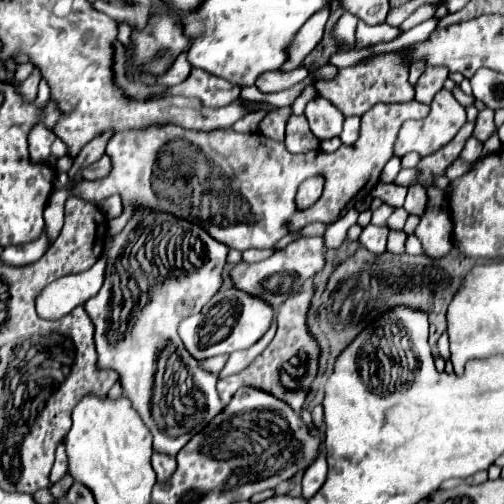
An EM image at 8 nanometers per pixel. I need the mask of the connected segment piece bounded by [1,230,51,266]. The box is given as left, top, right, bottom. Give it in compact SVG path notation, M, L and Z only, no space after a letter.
M43 230L43 234L33 242L5 248L1 258L5 264L11 264L11 266L27 266L27 264L37 262L47 252L49 244L51 244L51 240L47 240L47 232Z

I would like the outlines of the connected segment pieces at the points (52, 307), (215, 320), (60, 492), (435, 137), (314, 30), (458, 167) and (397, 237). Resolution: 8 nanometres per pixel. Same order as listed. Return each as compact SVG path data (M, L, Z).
M99 258L91 270L65 276L47 284L35 300L37 314L41 318L55 320L71 312L75 306L85 304L103 286L103 272L105 272L105 260Z
M229 288L229 290L217 292L209 300L209 304L203 308L203 312L185 318L179 324L179 338L183 340L187 352L191 352L191 356L195 356L195 360L203 362L211 356L231 354L235 350L245 350L249 346L253 346L269 330L273 316L275 316L273 308L269 304L265 304L263 300L249 296L241 290Z
M65 474L57 484L51 486L51 494L53 494L55 498L63 498L63 496L67 494L67 490L71 488L71 484L73 484L73 478L71 478L69 474Z
M439 90L433 98L433 102L429 104L429 114L423 120L407 120L401 130L399 136L395 140L395 152L393 156L405 156L407 152L417 152L421 158L437 152L439 148L443 148L447 142L453 140L453 136L459 132L459 128L465 124L465 108L453 98L453 94L449 90Z
M321 8L319 12L315 12L315 16L311 16L311 20L307 20L307 24L303 24L303 28L295 34L295 40L291 42L291 48L287 48L289 60L287 64L283 64L283 68L279 68L279 72L291 72L303 64L305 56L321 42L327 18L329 8Z
M453 162L451 164L451 168L447 170L447 178L449 180L455 180L455 178L459 178L459 176L463 176L463 174L467 174L471 168L475 166L475 162L471 162L471 164L461 164L461 162Z
M389 231L387 250L394 254L405 253L405 242L407 234L403 231Z

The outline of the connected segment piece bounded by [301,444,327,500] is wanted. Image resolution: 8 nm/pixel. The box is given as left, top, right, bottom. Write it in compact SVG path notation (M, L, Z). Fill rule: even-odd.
M321 444L321 452L319 452L319 458L313 462L313 466L305 472L303 476L303 498L309 500L311 496L317 494L317 490L323 486L325 482L325 476L327 476L327 460L325 460L325 446Z

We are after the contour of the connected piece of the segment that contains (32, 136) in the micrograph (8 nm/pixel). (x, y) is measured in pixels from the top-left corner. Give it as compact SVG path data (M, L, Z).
M37 120L35 128L31 128L31 132L29 132L29 156L31 156L31 160L47 160L53 140L55 140L55 134L43 124L43 120Z

